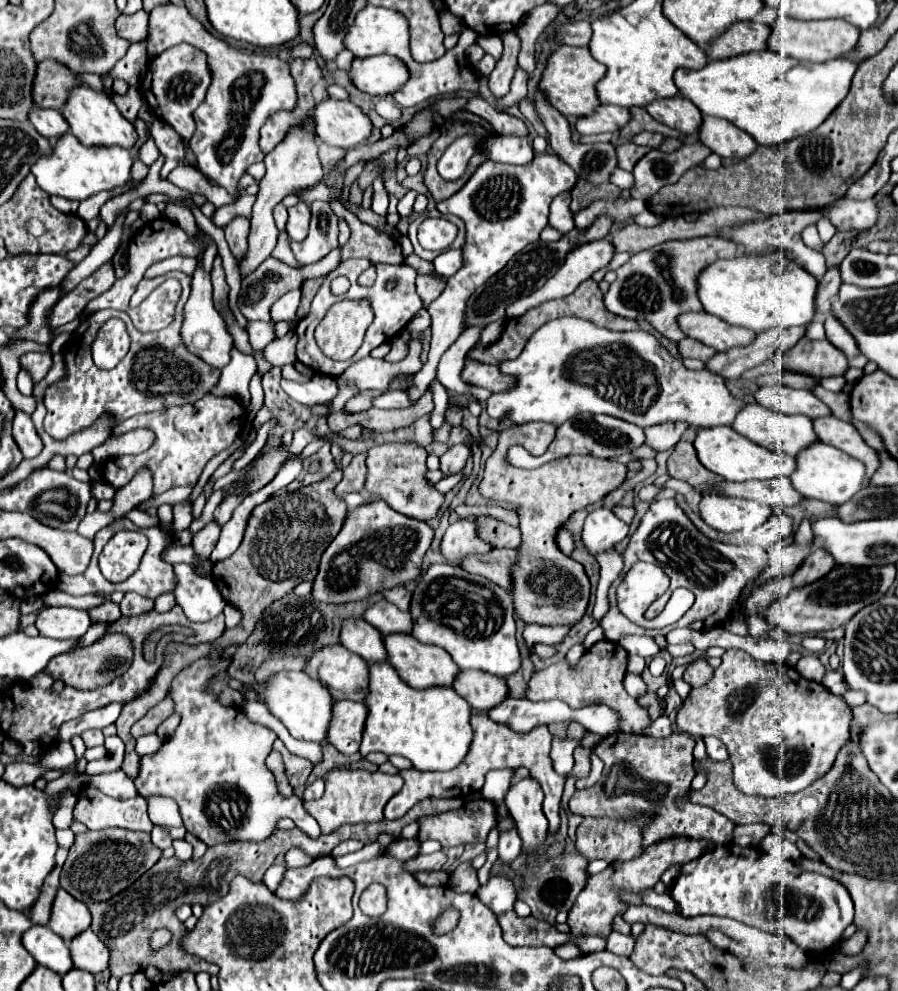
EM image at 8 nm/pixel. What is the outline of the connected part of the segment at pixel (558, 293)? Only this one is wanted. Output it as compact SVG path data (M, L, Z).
M604 237L604 239L600 239L600 241L590 241L590 243L584 243L584 245L574 247L574 249L566 255L564 265L546 281L546 285L544 285L542 289L534 291L534 293L530 293L530 295L526 295L526 297L522 297L522 299L510 303L510 305L506 307L506 315L508 315L508 317L520 317L520 315L524 315L528 309L532 309L532 307L536 307L536 305L542 305L542 303L546 303L546 301L552 301L552 299L560 299L560 297L570 295L582 281L586 281L588 277L592 277L594 271L598 271L600 267L608 265L610 259L612 259L612 255L614 255L614 253L612 253L612 245L608 245L608 237Z

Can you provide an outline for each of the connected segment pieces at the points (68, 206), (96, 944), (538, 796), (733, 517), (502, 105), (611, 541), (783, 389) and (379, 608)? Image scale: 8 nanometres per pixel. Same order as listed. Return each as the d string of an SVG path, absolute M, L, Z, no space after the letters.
M50 195L50 203L58 209L58 211L62 211L62 213L76 213L76 209L78 209L78 203L76 201L68 201L68 199L64 199L64 197L56 197L56 195Z
M92 929L78 933L68 943L68 949L76 969L88 973L100 973L108 967L108 947L96 937L96 933L92 933Z
M532 777L512 785L504 797L510 815L518 825L524 855L536 853L536 849L546 841L548 819L542 811L542 799L544 793L540 785L532 781Z
M704 495L698 503L700 517L716 531L732 533L740 529L754 529L772 515L772 509L764 509L756 501L724 497L724 495Z
M516 67L516 75L514 75L514 79L512 79L510 93L498 99L496 109L498 109L498 111L506 111L506 109L518 105L518 103L526 97L526 83L528 83L528 75L526 75L526 71L520 69L520 67Z
M596 509L586 517L582 541L586 549L596 555L618 545L628 535L628 525L620 521L610 509Z
M760 385L754 397L762 407L778 413L806 415L810 419L830 415L828 405L824 405L812 391L806 389L792 389L786 385Z
M386 599L374 603L364 611L364 619L374 625L382 635L390 633L410 633L412 617L408 611L400 611L396 605L388 603Z

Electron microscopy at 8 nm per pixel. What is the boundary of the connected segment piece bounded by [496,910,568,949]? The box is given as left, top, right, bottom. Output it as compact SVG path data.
M514 910L498 913L496 919L508 945L548 945L554 949L568 943L568 935L556 931L552 925L544 925L532 917L520 919Z

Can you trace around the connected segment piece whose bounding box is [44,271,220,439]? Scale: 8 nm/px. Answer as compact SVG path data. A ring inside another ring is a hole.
M170 271L162 277L142 279L136 293L132 295L130 307L140 305L168 277L176 277L184 287L184 293L181 293L176 305L175 318L170 323L170 327L166 327L162 331L142 333L132 325L132 321L126 313L120 313L116 309L102 309L102 311L92 313L88 319L84 319L80 323L80 327L74 331L70 343L66 345L66 357L64 357L66 377L60 383L50 385L44 393L44 405L48 411L44 417L44 431L52 439L70 437L72 433L92 425L96 421L96 417L100 417L100 413L106 413L106 411L110 411L116 417L116 423L120 423L138 413L160 411L164 407L194 403L214 389L214 385L220 379L220 369L208 365L198 355L190 353L180 337L180 327L184 321L184 303L188 301L190 283L192 283L190 275L186 275L182 271ZM112 317L118 317L126 323L132 343L130 343L130 351L126 353L126 357L112 371L102 371L94 365L90 347L92 347L92 341L96 339L100 327L106 323L106 319L112 319Z

